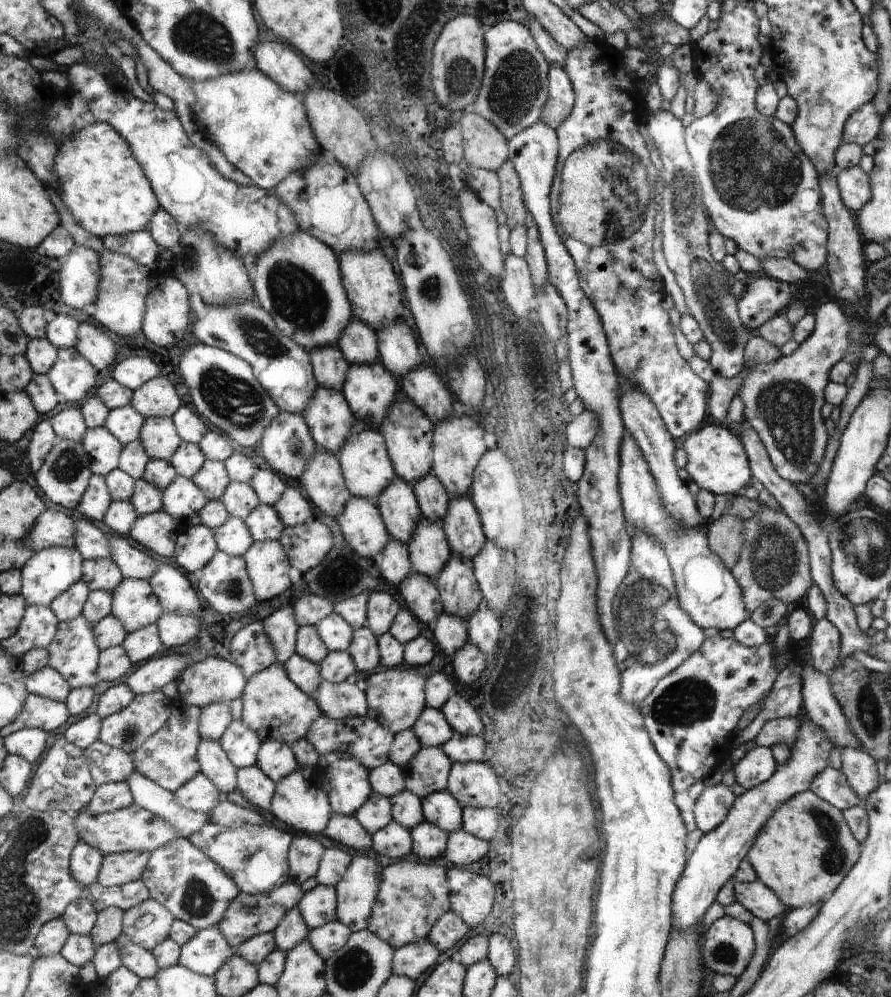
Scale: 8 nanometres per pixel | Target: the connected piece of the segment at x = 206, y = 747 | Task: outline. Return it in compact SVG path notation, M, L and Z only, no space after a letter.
M204 739L199 747L199 760L202 771L225 796L237 789L236 764L228 757L220 741Z

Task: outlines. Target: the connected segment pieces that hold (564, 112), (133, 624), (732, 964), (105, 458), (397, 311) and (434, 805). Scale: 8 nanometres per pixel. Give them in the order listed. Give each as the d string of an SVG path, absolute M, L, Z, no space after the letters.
M552 64L548 73L548 102L543 106L540 121L557 129L572 112L575 94L568 74L562 66Z
M126 578L115 591L114 614L132 633L156 625L165 609L150 579Z
M730 915L712 922L702 936L703 967L710 973L739 977L754 956L754 934L748 923Z
M107 427L89 428L84 444L94 460L94 475L107 478L121 466L126 445Z
M381 247L368 251L336 253L336 256L352 316L357 317L362 323L368 324L374 331L381 329L386 323L402 317L402 290L400 290L392 264Z
M447 790L424 796L421 805L425 820L447 831L448 836L463 829L463 809Z

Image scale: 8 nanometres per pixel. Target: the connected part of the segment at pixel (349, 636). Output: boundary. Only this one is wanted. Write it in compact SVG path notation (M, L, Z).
M337 613L330 614L318 625L320 639L327 644L327 650L346 651L353 640L352 626Z

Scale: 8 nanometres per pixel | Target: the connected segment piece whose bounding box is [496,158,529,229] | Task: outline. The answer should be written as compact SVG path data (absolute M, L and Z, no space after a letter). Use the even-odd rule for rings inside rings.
M509 158L503 162L502 168L496 170L496 176L500 183L500 208L506 215L505 223L510 229L518 224L526 227L529 212L523 199L518 173Z

